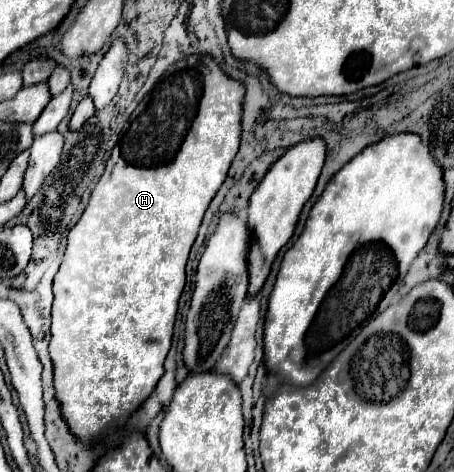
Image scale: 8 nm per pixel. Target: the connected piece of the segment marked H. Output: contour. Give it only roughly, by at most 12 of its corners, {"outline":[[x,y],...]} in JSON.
{"outline":[[176,60],[54,278],[78,436],[152,394],[244,84]]}

